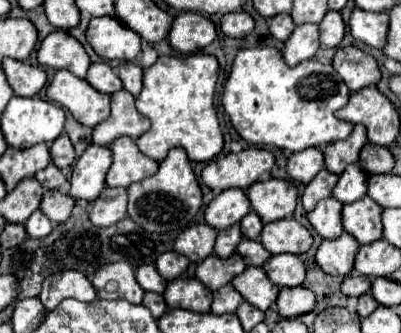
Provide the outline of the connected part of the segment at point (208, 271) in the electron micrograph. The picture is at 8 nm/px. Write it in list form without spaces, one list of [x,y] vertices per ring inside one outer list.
[[[234,253],[228,259],[222,259],[218,255],[210,255],[196,267],[196,277],[210,289],[216,291],[224,285],[228,285],[236,275],[240,275],[246,269],[242,257]]]

